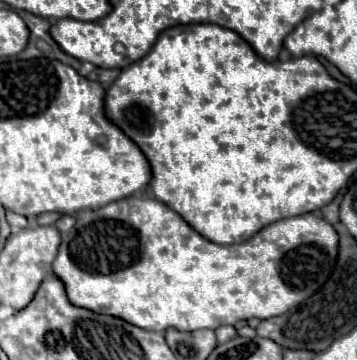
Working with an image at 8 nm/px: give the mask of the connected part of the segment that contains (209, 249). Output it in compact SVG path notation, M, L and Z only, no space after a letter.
M131 195L127 199L109 203L101 209L81 213L81 217L73 225L73 229L63 235L63 241L59 245L59 253L53 261L53 275L61 279L61 283L65 285L65 293L67 293L69 301L77 307L85 307L93 313L105 313L105 315L119 317L119 319L123 319L123 321L127 321L135 327L147 329L147 331L165 331L169 327L175 327L177 331L197 331L197 329L205 329L205 327L207 329L217 329L221 325L235 325L237 321L251 319L251 317L269 319L269 317L275 317L275 315L281 315L281 313L289 311L291 307L295 307L301 301L305 301L307 297L311 297L325 283L327 275L333 269L335 257L337 257L337 231L325 219L317 217L315 213L305 213L305 215L297 215L297 217L289 217L289 219L279 219L279 221L263 227L259 233L255 233L251 239L247 239L245 243L239 243L239 245L217 245L217 243L207 241L197 231L193 231L175 211L171 211L161 201L157 201L149 195Z

